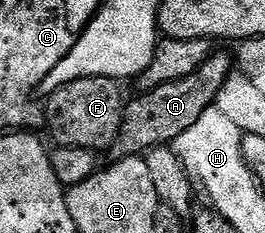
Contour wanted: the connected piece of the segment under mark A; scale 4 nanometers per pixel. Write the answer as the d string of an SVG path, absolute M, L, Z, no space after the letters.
M212 52L192 76L176 80L172 84L160 84L154 90L139 93L125 103L122 123L116 143L117 153L122 156L142 156L157 146L170 146L182 132L187 132L206 109L213 107L218 93L232 73L232 58Z

